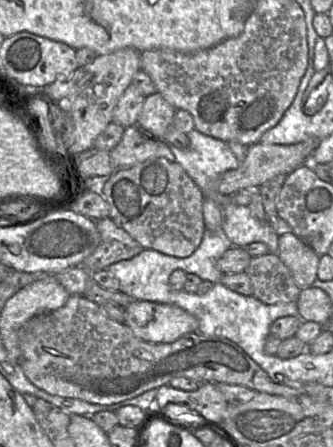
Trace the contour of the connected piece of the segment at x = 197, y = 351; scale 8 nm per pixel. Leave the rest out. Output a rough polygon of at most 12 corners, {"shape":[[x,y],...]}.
{"shape":[[70,295],[18,331],[51,394],[111,405],[176,377],[292,397],[229,339],[146,342]]}

